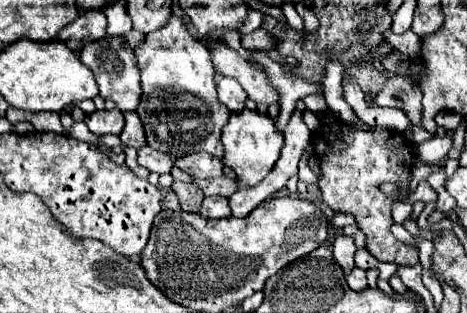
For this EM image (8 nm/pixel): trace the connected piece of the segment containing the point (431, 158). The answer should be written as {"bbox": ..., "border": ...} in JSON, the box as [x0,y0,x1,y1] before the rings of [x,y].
{"bbox":[417,134,451,164],"border":[[[449,134],[433,136],[431,140],[427,140],[427,142],[423,142],[419,146],[419,154],[417,156],[419,156],[419,160],[423,164],[435,164],[449,152],[449,148],[451,148],[451,136]]]}

